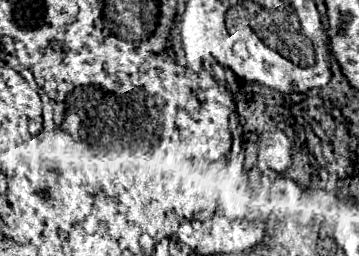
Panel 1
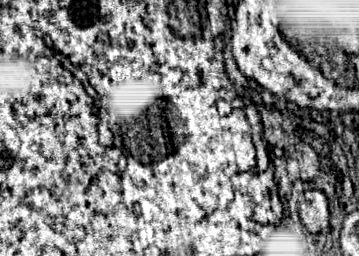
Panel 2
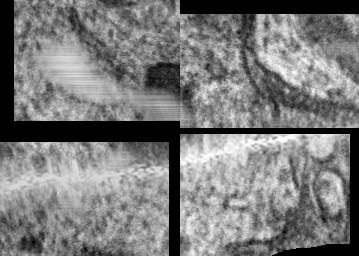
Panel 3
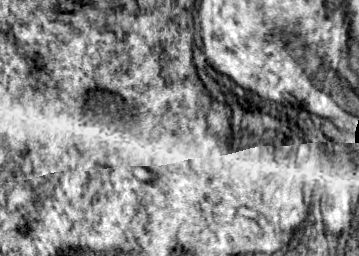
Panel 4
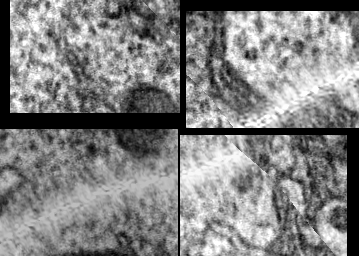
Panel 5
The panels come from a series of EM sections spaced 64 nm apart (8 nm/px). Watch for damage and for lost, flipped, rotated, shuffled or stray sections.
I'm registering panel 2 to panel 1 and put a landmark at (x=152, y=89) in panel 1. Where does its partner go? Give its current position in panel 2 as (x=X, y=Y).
(x=181, y=103)

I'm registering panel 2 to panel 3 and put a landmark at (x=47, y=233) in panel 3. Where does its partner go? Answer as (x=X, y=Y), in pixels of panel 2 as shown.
(x=24, y=236)

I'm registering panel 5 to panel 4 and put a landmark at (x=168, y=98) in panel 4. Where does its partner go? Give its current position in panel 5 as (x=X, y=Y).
(x=205, y=121)

